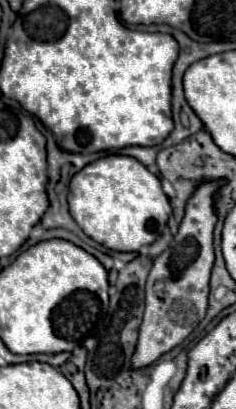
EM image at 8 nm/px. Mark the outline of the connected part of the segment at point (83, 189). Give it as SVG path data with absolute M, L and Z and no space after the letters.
M106 155L78 171L68 187L68 205L78 227L96 243L114 251L138 251L150 245L172 213L160 179L138 159L126 155Z

